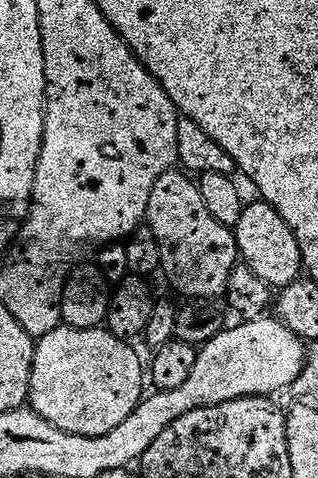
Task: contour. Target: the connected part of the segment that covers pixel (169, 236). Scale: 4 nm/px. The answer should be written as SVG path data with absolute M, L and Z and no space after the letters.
M169 170L157 181L157 185L153 185L145 223L146 226L153 229L159 242L163 258L162 270L164 272L167 270L168 277L187 294L187 297L215 299L226 292L230 283L231 271L241 259L239 246L235 243L235 232L221 221L217 221L217 217L213 217L213 213L209 211L209 205L205 205L205 197L201 197L198 182L186 170Z

